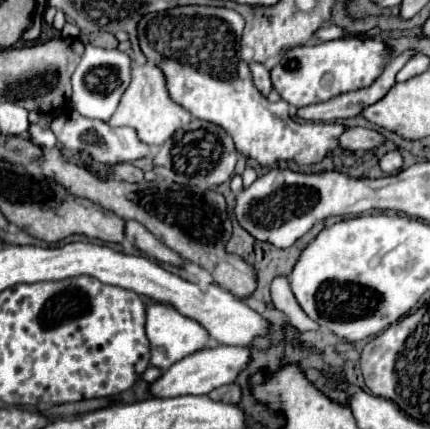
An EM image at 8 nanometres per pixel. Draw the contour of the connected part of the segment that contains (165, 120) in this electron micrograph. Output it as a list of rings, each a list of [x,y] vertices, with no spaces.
[[[145,63],[141,67],[131,69],[131,83],[129,83],[127,91],[123,93],[117,111],[107,121],[107,125],[131,127],[131,129],[137,131],[137,137],[143,143],[161,145],[163,141],[167,141],[167,137],[171,137],[171,133],[175,133],[175,129],[179,129],[179,125],[187,125],[189,119],[191,119],[189,111],[183,109],[181,105],[177,105],[175,101],[171,101],[167,89],[165,89],[161,69],[151,65],[151,63]]]

